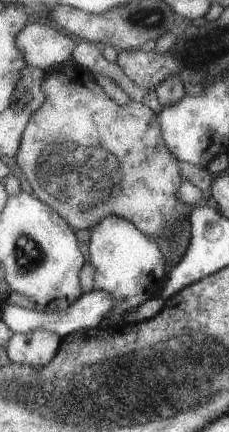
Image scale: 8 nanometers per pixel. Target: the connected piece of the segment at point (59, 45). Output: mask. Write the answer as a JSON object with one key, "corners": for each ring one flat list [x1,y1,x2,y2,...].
{"corners":[[33,18,32,23,25,24,25,27,19,32,17,36,18,48,25,54,25,61,29,66,35,66,39,69,46,70,53,66,58,66,69,55,72,55,73,41,67,35,61,35,49,20]]}

